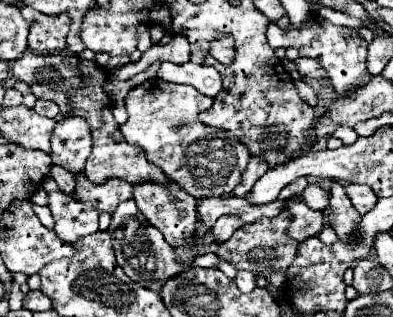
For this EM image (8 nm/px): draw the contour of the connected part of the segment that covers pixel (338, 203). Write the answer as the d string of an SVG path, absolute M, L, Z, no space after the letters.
M329 181L329 193L331 193L329 213L327 213L329 225L337 231L337 235L341 239L347 239L347 235L353 233L357 223L361 221L361 215L357 215L355 207L351 205L351 201L345 193L345 187L341 183Z

